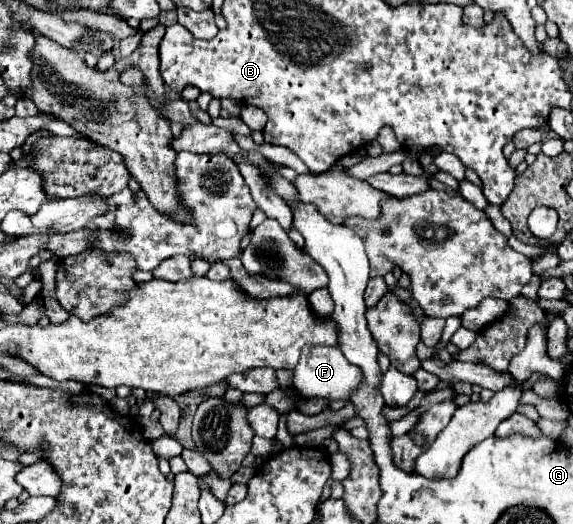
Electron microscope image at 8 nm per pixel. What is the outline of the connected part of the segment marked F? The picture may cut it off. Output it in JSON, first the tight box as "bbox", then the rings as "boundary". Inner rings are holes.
{"bbox":[293,346,363,400],"boundary":[[[307,346],[303,350],[299,364],[293,374],[293,388],[301,394],[301,398],[327,398],[327,400],[349,400],[351,392],[357,390],[363,382],[363,372],[359,366],[347,362],[339,346]]]}

